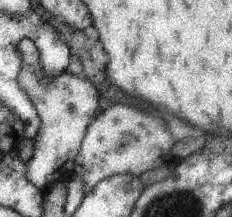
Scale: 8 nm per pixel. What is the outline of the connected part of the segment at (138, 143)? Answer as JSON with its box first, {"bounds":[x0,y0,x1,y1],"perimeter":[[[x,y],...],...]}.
{"bounds":[71,104,174,194],"perimeter":[[[113,104],[98,112],[87,126],[80,150],[73,159],[71,172],[85,182],[83,194],[87,194],[97,182],[108,176],[141,176],[147,170],[159,168],[169,159],[169,149],[174,142],[166,121],[165,112],[159,116],[159,113],[143,112],[123,104]]]}

